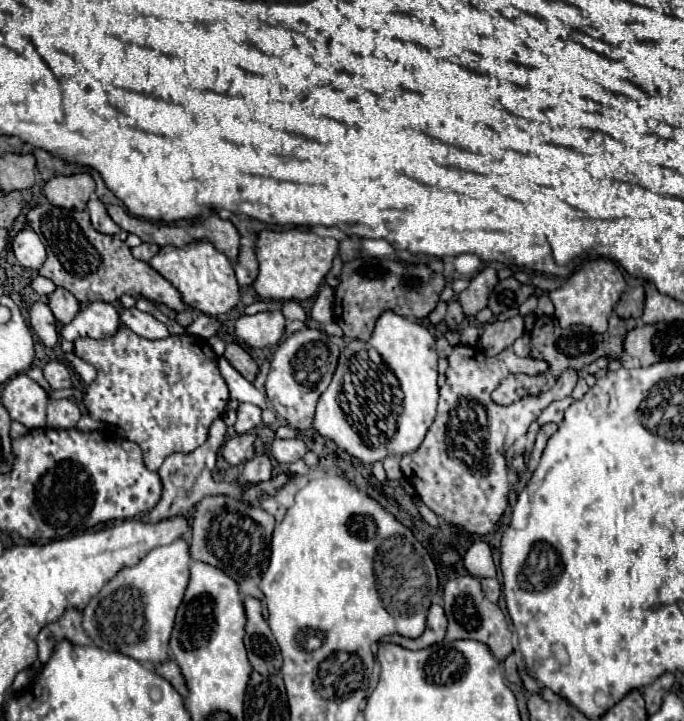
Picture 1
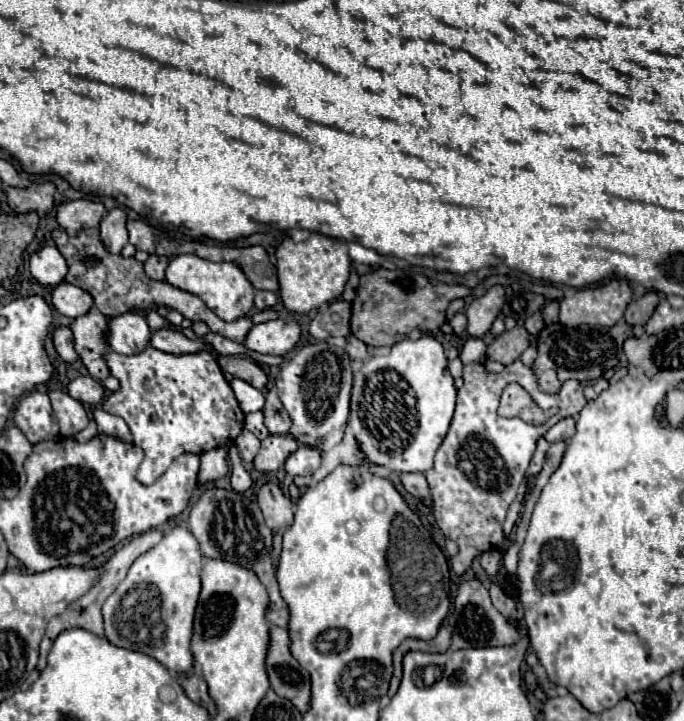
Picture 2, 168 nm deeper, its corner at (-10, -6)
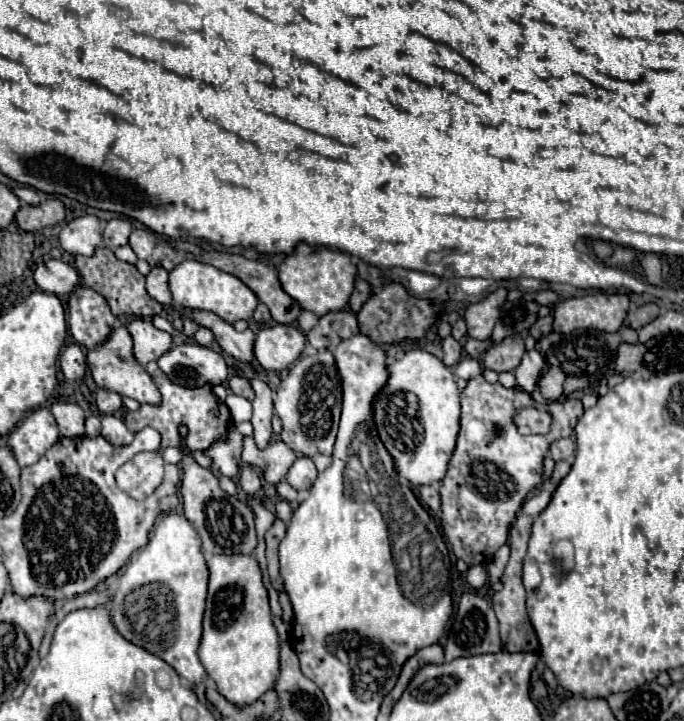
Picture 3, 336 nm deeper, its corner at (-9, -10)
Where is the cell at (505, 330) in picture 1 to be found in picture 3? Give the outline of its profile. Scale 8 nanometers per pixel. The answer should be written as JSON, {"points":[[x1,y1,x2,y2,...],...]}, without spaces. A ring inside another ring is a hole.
{"points":[[512,335,502,339,500,343,492,345,486,353,484,353,484,367,492,369,496,373,502,371,514,371,524,355,524,339,520,335]]}

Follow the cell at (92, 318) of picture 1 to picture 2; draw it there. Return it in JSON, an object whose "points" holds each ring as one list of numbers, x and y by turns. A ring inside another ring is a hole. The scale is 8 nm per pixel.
{"points":[[123,313,109,321,107,343,113,351,121,355,137,355,145,351,149,339,151,339,151,329,143,315]]}

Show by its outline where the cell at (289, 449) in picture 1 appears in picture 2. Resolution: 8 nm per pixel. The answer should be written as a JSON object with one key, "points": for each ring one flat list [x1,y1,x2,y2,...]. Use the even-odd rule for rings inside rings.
{"points":[[299,447,285,461,285,471,291,477,297,477,297,475,313,475,319,465,321,465,319,451,315,451,313,447]]}

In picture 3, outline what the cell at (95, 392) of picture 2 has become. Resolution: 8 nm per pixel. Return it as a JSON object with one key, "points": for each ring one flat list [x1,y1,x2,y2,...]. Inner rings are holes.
{"points":[[96,389,94,393,94,401,96,401,96,407,102,411,102,413,114,413,122,407,122,399,118,393,114,391,106,391,106,389]]}

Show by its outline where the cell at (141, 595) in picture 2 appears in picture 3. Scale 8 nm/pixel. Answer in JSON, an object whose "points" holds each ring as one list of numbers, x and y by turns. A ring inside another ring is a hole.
{"points":[[164,515,148,545,126,565,112,597,112,623,130,643,164,659,188,683,198,685,204,667,196,655,202,637,202,613,208,569,200,553,200,537,184,515]]}

